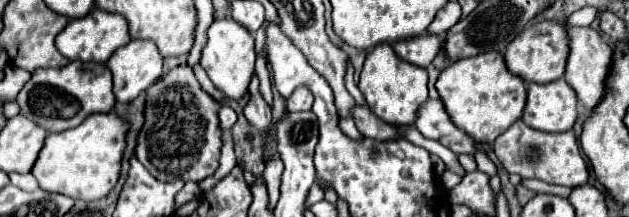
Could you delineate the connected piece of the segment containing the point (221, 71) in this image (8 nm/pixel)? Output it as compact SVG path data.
M226 17L226 19L216 19L208 31L206 31L206 45L202 49L202 57L200 57L200 65L204 67L204 71L208 73L210 81L224 91L226 97L230 99L240 99L250 83L250 77L254 73L254 37L250 31L246 31L246 27L242 27L240 23L234 23L234 19Z

